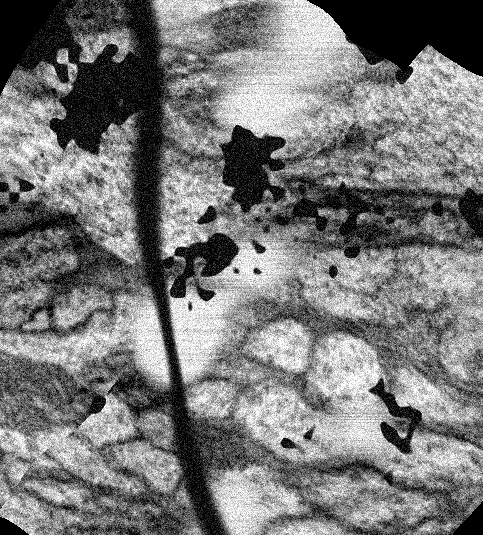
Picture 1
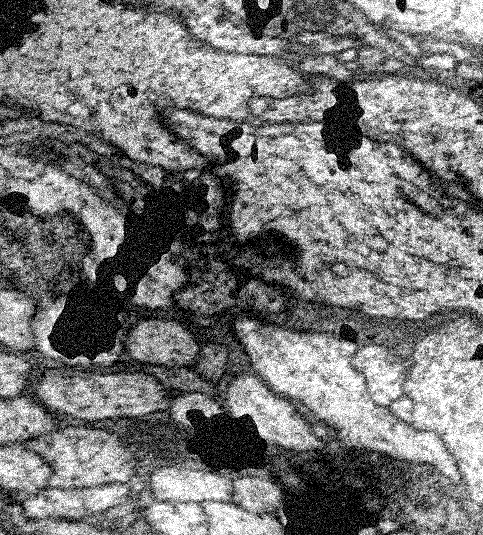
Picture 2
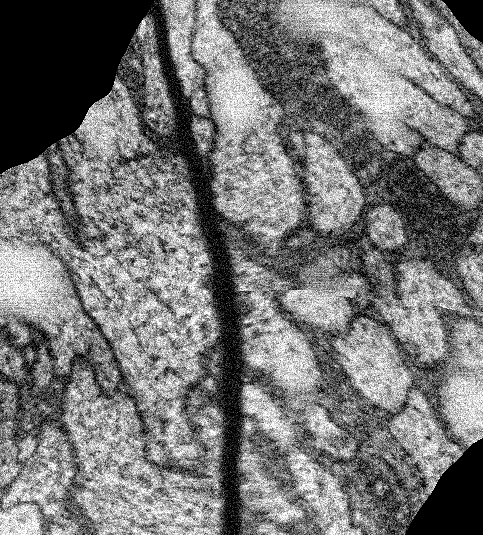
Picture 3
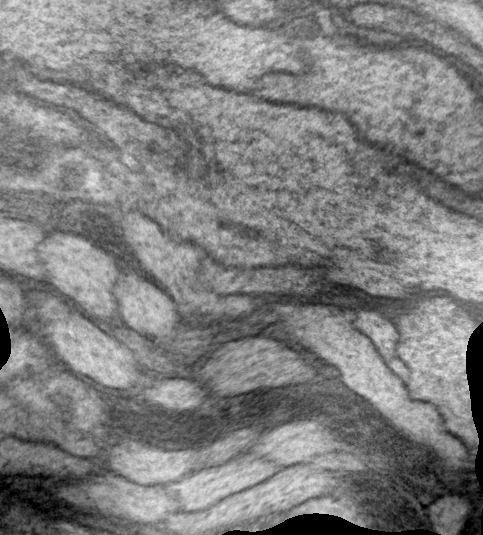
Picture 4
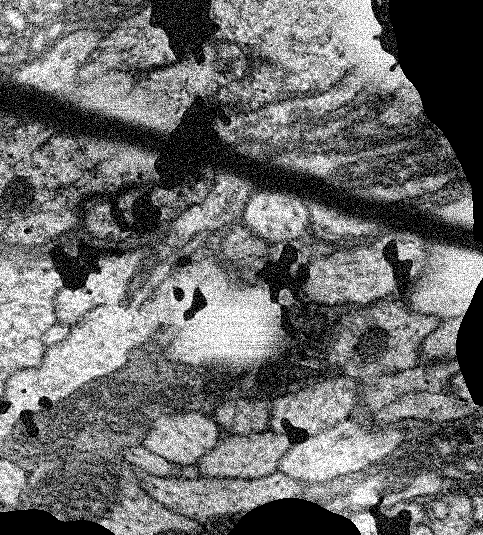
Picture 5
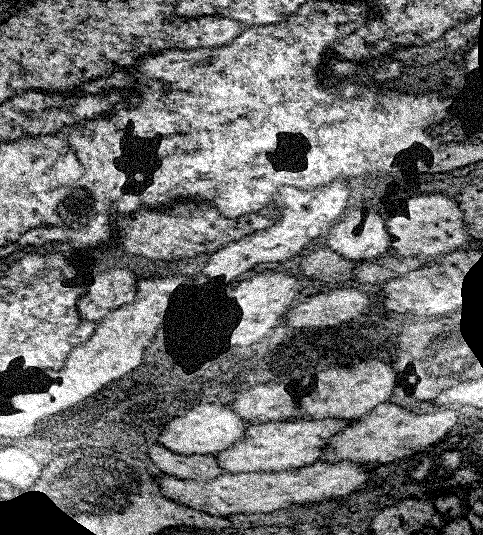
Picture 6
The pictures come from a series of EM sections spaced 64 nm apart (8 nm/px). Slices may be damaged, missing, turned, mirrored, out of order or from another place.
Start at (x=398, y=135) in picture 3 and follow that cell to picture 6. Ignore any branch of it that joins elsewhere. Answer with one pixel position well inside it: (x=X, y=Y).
(x=263, y=403)

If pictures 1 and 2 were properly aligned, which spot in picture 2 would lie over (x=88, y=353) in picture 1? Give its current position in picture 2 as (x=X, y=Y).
(x=346, y=418)

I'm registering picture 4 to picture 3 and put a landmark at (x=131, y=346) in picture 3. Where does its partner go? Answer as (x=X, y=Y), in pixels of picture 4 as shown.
(x=278, y=128)

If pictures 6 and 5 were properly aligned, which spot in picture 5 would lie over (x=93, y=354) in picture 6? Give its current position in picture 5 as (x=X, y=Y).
(x=73, y=352)

